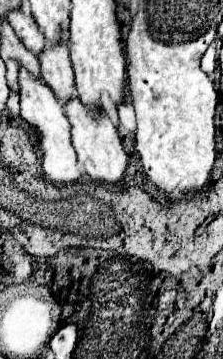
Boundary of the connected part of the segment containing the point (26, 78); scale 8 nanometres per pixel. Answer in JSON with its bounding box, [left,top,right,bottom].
[18,68,82,182]

